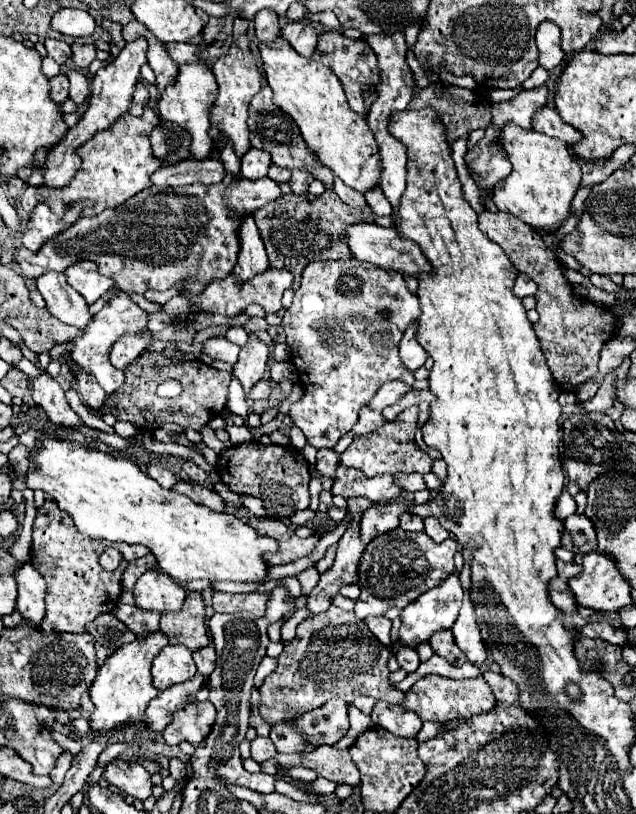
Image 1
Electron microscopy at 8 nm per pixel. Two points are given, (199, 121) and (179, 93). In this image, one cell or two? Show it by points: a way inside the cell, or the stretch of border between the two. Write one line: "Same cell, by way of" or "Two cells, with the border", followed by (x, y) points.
Same cell, by way of (190, 106)

